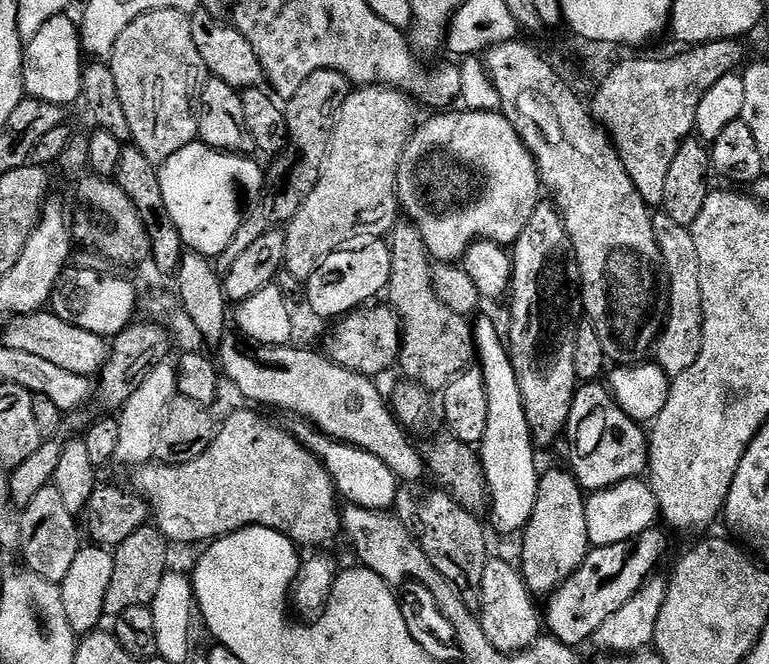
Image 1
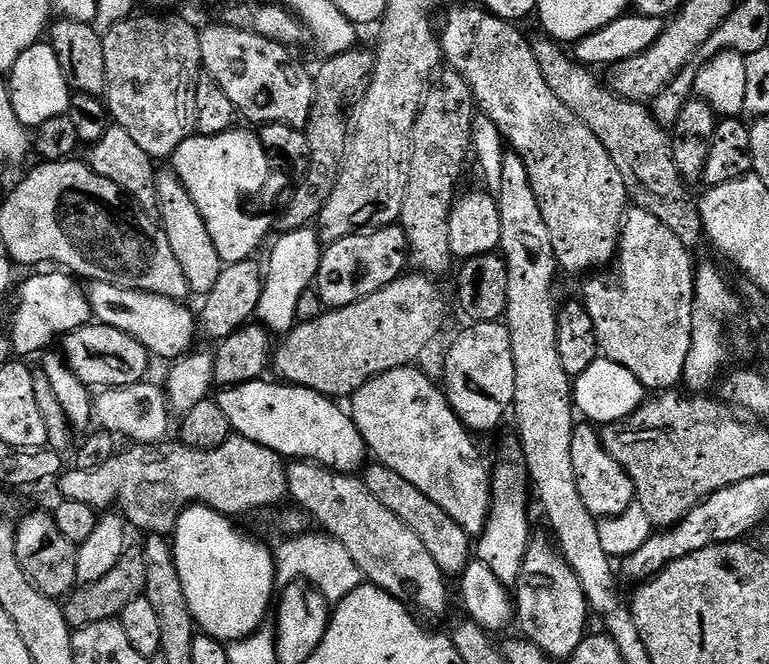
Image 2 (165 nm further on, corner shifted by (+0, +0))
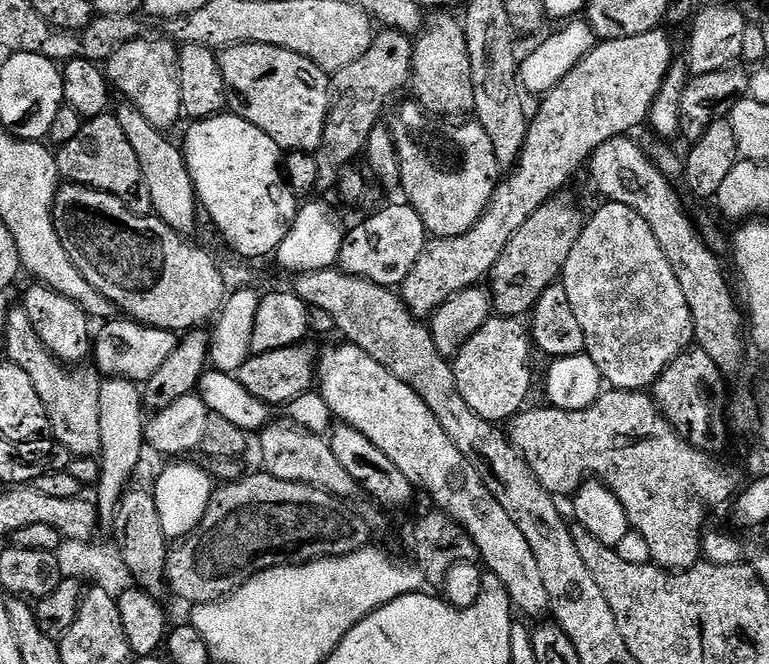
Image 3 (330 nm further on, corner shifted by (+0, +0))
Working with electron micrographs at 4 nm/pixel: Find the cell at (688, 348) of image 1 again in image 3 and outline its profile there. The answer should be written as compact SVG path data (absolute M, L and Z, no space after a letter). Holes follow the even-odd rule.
M604 202L601 205L593 216L587 217L578 242L574 242L574 250L570 250L570 258L566 258L562 283L570 298L570 306L574 310L574 315L577 316L582 326L582 334L586 334L586 354L592 359L594 366L598 366L601 377L607 383L609 380L612 383L609 385L616 390L648 390L662 374L662 370L666 370L666 366L670 366L670 362L674 362L674 358L678 358L678 354L682 354L693 343L694 322L690 318L690 306L686 306L686 297L678 287L678 278L674 278L674 270L670 270L670 261L666 258L662 246L658 246L658 238L654 238L654 230L646 226L646 218L630 210L630 206L611 202Z

